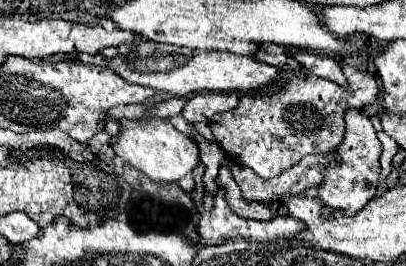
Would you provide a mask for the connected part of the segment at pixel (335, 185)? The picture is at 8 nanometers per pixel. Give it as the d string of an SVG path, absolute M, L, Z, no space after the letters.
M350 109L346 113L346 131L342 143L336 147L336 161L324 169L324 181L316 187L318 197L324 205L324 217L334 213L334 209L342 209L344 213L356 215L378 191L380 183L380 157L382 143L376 137L376 129L370 119L362 115L358 109Z

